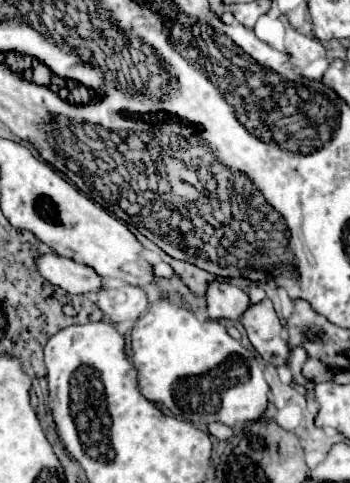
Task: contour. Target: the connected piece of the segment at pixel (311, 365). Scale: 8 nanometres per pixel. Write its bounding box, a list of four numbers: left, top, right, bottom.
[303,357,333,383]

